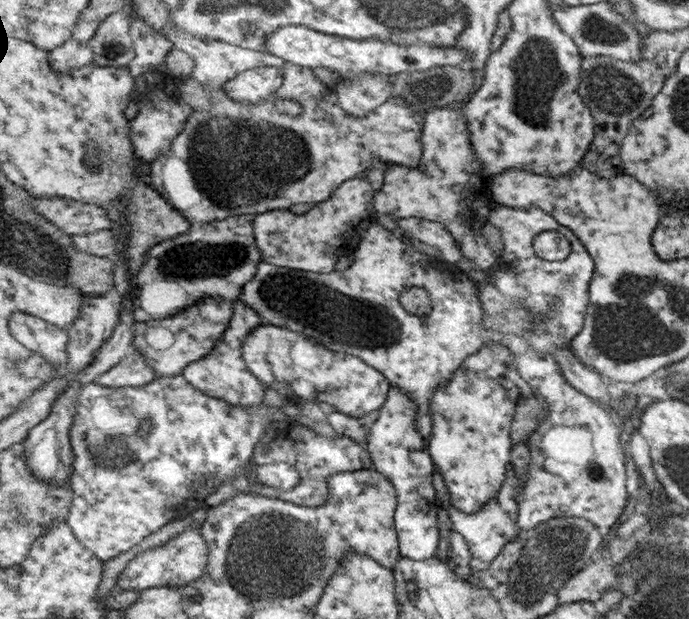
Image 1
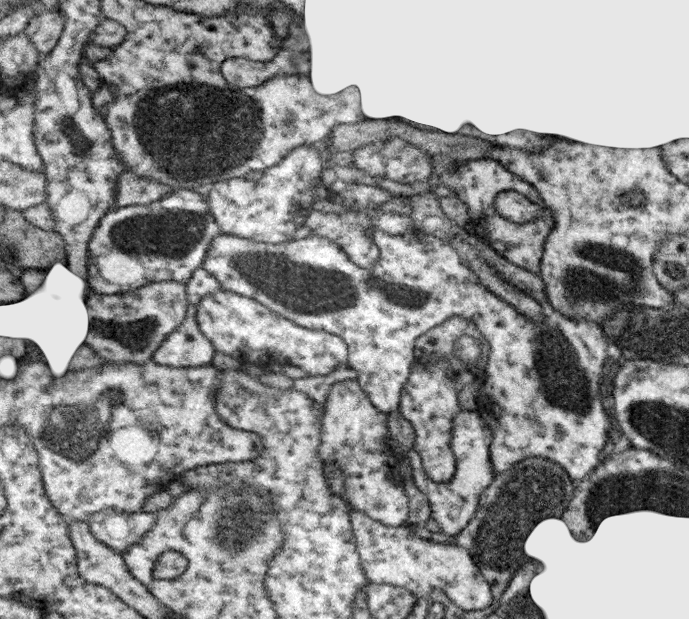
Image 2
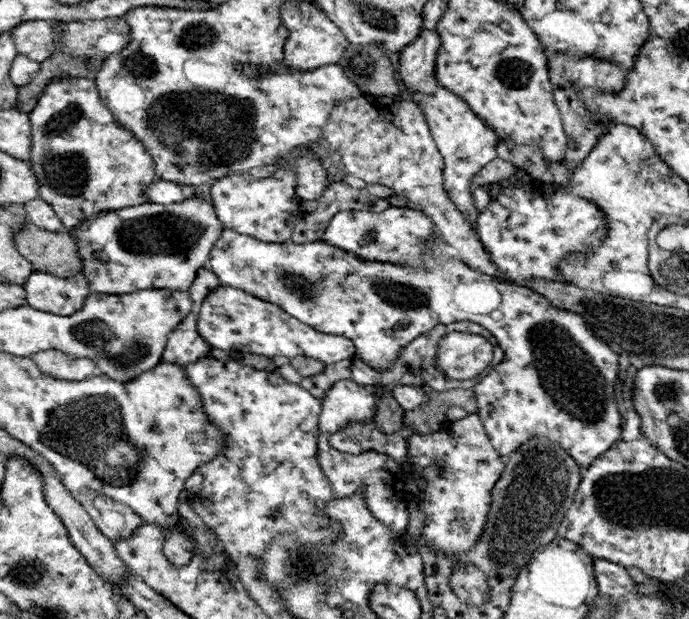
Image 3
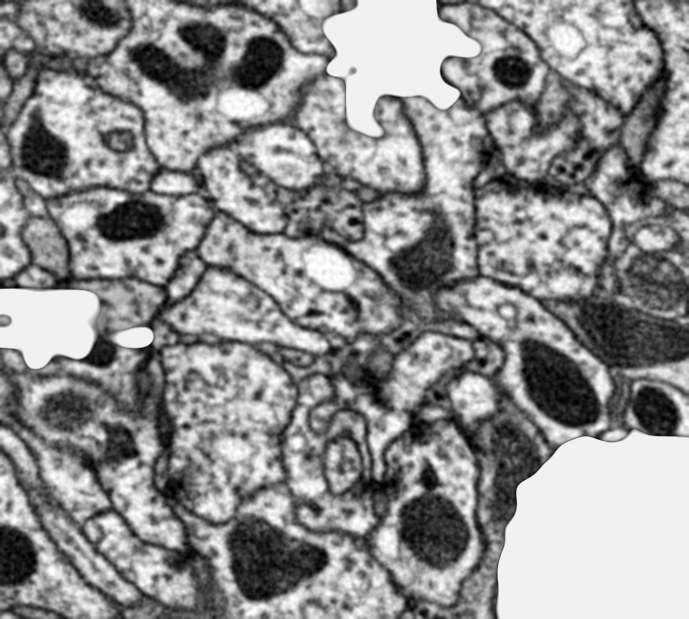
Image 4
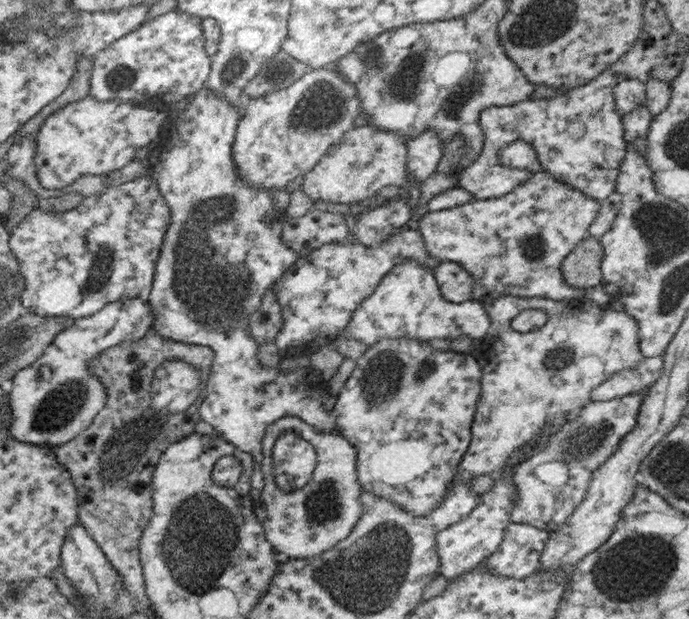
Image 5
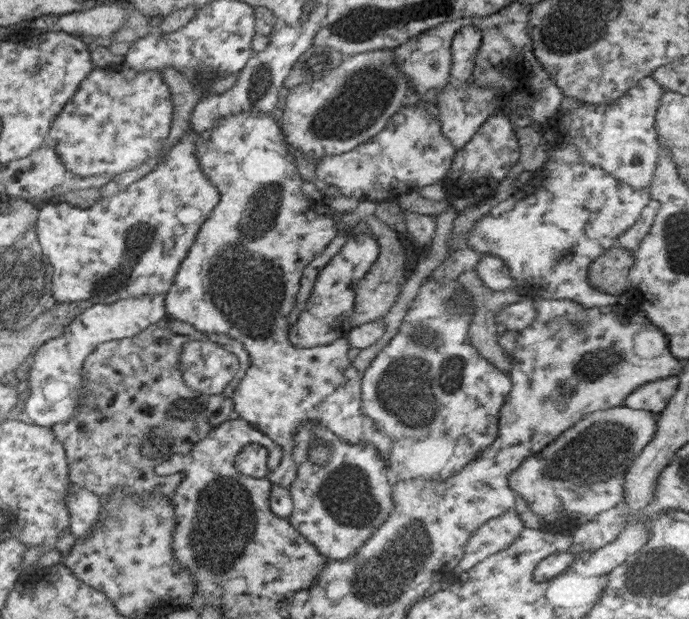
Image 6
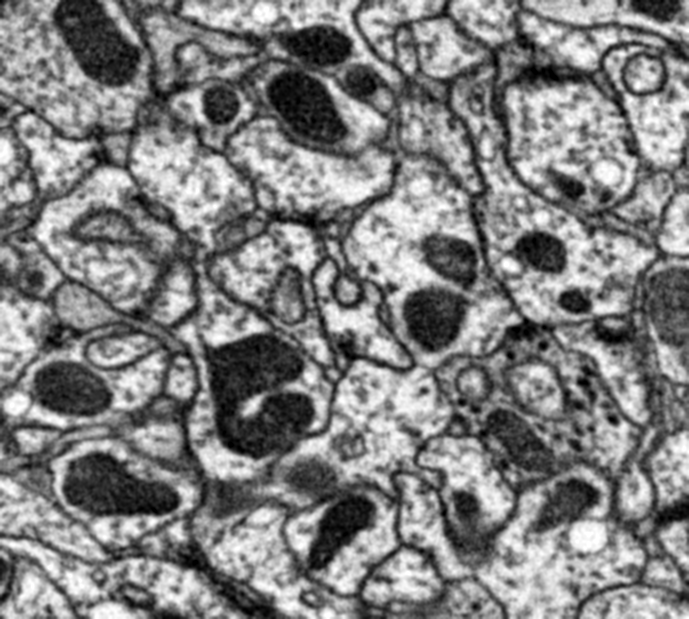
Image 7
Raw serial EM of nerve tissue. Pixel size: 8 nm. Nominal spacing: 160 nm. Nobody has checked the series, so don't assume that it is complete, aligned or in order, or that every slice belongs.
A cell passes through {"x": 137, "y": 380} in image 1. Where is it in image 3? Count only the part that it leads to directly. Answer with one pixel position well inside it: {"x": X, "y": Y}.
{"x": 61, "y": 365}

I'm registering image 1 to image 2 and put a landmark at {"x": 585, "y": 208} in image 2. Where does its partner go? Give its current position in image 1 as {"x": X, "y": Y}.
{"x": 633, "y": 254}

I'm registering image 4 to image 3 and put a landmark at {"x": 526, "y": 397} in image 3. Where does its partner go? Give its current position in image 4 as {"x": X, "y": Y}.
{"x": 502, "y": 399}

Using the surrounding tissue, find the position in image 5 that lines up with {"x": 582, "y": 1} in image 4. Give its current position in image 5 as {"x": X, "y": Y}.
{"x": 56, "y": 12}

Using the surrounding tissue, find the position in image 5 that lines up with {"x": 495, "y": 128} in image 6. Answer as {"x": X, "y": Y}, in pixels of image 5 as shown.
{"x": 457, "y": 130}

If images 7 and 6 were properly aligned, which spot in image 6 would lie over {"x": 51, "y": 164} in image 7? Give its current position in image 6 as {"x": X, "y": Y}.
{"x": 629, "y": 134}

